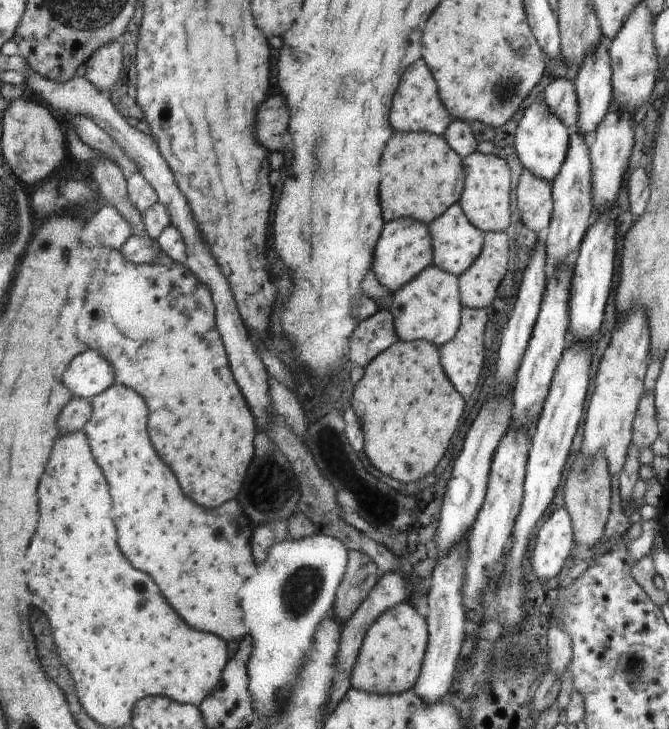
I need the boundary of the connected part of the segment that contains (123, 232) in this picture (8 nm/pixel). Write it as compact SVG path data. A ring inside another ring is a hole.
M111 204L104 206L85 223L84 234L82 234L82 240L90 247L103 245L117 250L122 250L127 237L126 218Z

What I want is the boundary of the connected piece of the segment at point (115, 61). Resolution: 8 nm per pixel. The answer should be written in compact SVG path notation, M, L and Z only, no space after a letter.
M120 41L107 45L87 63L87 77L101 92L112 94L124 69L124 48Z

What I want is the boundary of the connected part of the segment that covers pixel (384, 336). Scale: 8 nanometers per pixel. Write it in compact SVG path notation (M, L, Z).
M378 309L374 316L362 320L362 330L354 334L354 346L350 346L350 360L363 368L369 365L390 346L400 340L396 332L396 320L388 309Z

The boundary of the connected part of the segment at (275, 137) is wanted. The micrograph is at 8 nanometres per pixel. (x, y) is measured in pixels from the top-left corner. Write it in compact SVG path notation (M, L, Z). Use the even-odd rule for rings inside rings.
M270 96L258 110L258 142L268 150L282 152L284 134L288 132L288 108L280 96Z

